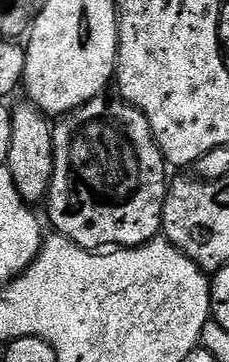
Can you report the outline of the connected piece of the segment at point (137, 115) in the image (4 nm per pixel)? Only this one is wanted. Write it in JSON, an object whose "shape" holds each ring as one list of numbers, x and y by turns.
{"shape":[[99,97,88,101,83,107,77,107,75,111,69,111,61,116,53,124,54,128,54,172,52,173,52,185,48,196,50,203,50,223,55,232,68,237,76,245,80,245,86,251,101,252,103,249,125,249,127,247,143,247,150,240,159,238,162,229,162,210,166,200,166,188,168,186,168,164,162,155,161,149,156,145,156,137,140,109,136,109,131,103,121,97,106,99]]}

